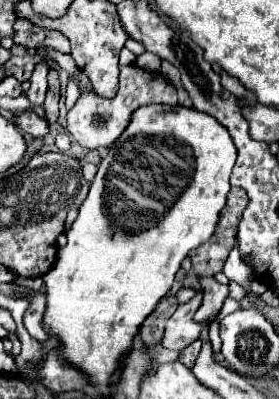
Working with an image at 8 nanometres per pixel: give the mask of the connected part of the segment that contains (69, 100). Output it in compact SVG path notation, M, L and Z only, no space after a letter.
M70 82L70 84L66 86L66 94L64 94L64 102L66 102L66 110L70 110L70 108L72 108L74 104L76 104L78 96L80 96L80 92L78 92L78 84L76 84L76 82Z

